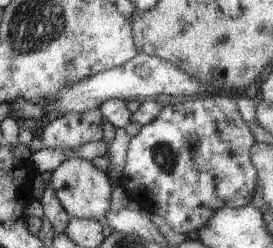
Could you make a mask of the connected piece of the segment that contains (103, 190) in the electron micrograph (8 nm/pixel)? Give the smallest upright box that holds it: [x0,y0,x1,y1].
[48,158,114,221]

